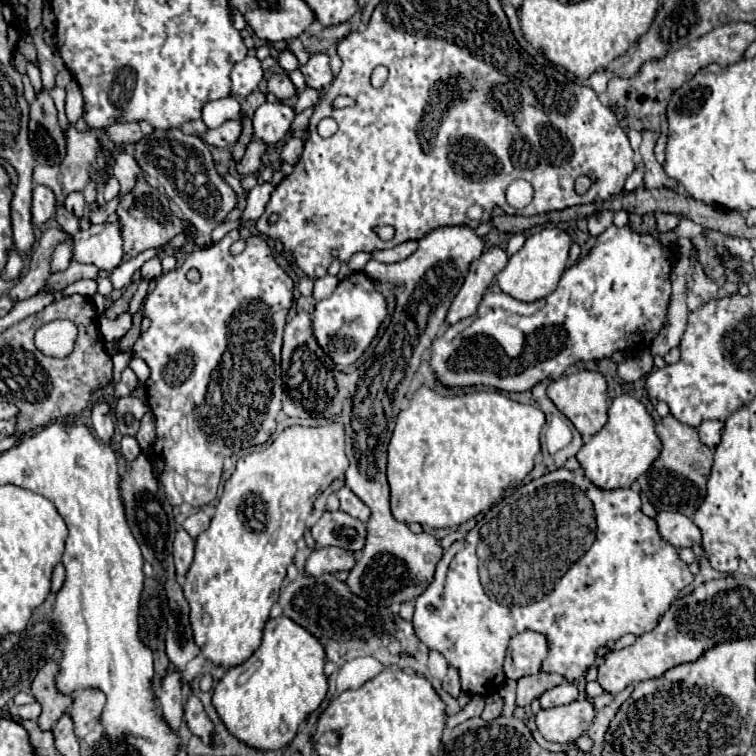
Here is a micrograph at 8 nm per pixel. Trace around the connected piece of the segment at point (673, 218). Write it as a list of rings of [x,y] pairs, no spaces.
[[[658,213],[656,215],[656,229],[658,229],[658,233],[670,231],[676,225],[678,225],[678,215],[670,215],[670,213]]]

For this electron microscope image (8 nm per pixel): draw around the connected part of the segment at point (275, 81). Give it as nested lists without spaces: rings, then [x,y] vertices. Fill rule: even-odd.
[[[280,73],[280,75],[272,75],[268,79],[268,91],[276,95],[276,99],[280,101],[286,101],[286,99],[292,99],[298,91],[294,87],[294,83],[290,81],[290,77],[286,73]]]

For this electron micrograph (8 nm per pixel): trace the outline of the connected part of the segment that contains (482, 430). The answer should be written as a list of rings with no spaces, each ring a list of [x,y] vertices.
[[[420,387],[412,401],[410,407],[400,411],[394,433],[390,437],[388,443],[388,483],[390,483],[390,509],[396,521],[400,523],[420,523],[420,525],[428,525],[430,529],[446,529],[446,527],[458,527],[462,523],[466,523],[468,519],[476,517],[482,511],[488,511],[494,503],[498,503],[504,495],[504,491],[514,485],[520,483],[534,467],[534,457],[536,453],[540,453],[540,431],[546,423],[546,417],[540,409],[532,407],[532,405],[522,405],[516,403],[512,399],[508,399],[506,395],[498,393],[498,391],[470,391],[470,393],[462,393],[462,395],[454,395],[454,397],[444,397],[436,391],[430,391],[428,387]]]

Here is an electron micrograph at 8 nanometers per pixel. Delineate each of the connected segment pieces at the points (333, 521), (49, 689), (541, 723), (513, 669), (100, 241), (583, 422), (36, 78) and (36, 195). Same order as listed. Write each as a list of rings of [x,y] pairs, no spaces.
[[[340,509],[324,511],[322,517],[312,525],[310,533],[320,547],[336,545],[348,551],[360,551],[366,543],[366,525]]]
[[[50,661],[46,663],[36,679],[32,681],[32,695],[34,699],[42,705],[42,713],[38,717],[38,727],[42,731],[48,731],[56,725],[56,721],[64,715],[64,711],[70,707],[72,703],[72,697],[68,695],[62,695],[56,685],[54,685],[54,677],[58,673],[58,663]]]
[[[576,699],[568,705],[540,709],[536,713],[536,725],[546,741],[570,743],[578,739],[594,719],[594,707],[588,699]]]
[[[524,631],[510,639],[508,655],[512,665],[504,667],[506,677],[518,681],[526,675],[536,675],[542,661],[548,657],[548,639],[536,631]]]
[[[102,223],[80,229],[74,235],[72,261],[96,265],[100,271],[112,271],[122,261],[120,223]]]
[[[578,371],[572,375],[558,377],[548,383],[546,387],[548,397],[554,401],[554,405],[574,423],[574,427],[580,431],[582,437],[596,435],[606,425],[606,411],[608,411],[608,391],[606,391],[606,379],[598,371]]]
[[[28,61],[28,65],[26,65],[26,73],[28,73],[28,77],[30,77],[30,81],[32,81],[36,93],[40,93],[42,83],[40,83],[40,69],[38,69],[38,65],[32,63],[32,61]]]
[[[36,185],[32,191],[32,223],[42,225],[54,215],[54,193],[44,187]]]

